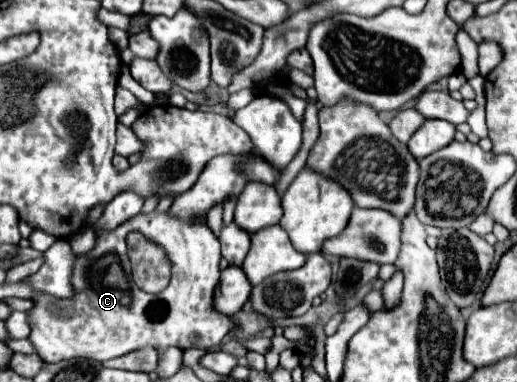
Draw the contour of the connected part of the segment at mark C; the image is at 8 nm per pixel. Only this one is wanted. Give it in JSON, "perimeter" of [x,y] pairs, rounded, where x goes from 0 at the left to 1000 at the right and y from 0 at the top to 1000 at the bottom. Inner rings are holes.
{"perimeter":[[[267,560],[251,571],[244,586],[232,586],[224,602],[193,613],[186,623],[186,649],[170,660],[170,675],[147,670],[143,754],[151,754],[151,775],[143,785],[89,785],[89,775],[74,775],[74,785],[66,785],[66,806],[54,817],[62,843],[58,895],[66,901],[70,927],[89,948],[120,948],[139,937],[174,937],[186,948],[205,948],[275,911],[321,916],[329,906],[340,906],[348,916],[364,911],[406,916],[422,906],[449,859],[456,859],[445,827],[414,806],[414,754],[426,733],[422,691],[426,691],[426,639],[422,623],[402,597],[402,586],[352,586],[348,576],[329,576],[329,565],[317,560],[286,560],[286,565]],[[251,607],[271,607],[302,644],[309,644],[333,691],[329,743],[306,770],[275,764],[255,733],[248,644],[244,644],[244,618]]]}

